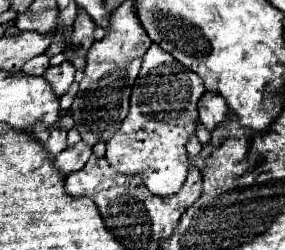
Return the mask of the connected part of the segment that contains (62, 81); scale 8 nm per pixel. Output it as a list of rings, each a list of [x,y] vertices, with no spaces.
[[[65,60],[57,66],[49,66],[47,72],[43,74],[43,78],[51,84],[51,88],[57,96],[63,96],[63,94],[67,94],[69,86],[73,84],[73,74],[75,74],[73,64],[69,60]]]

